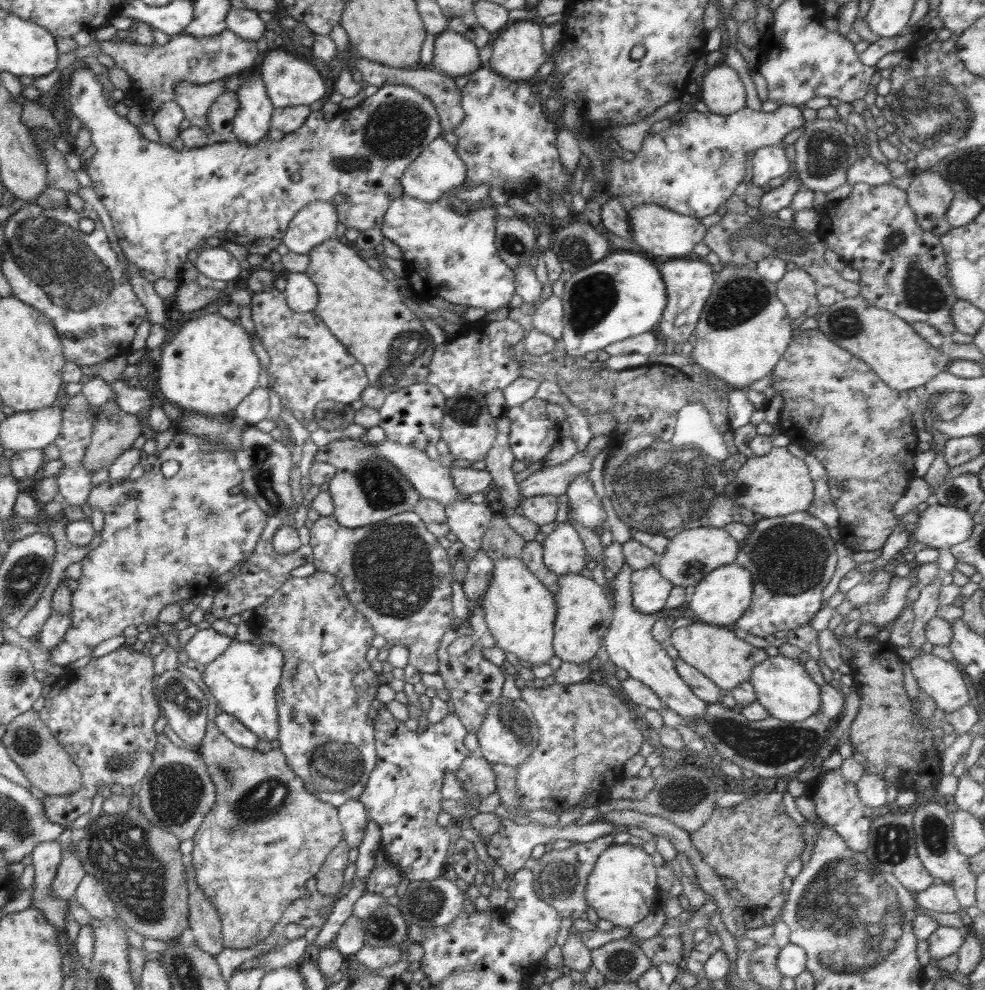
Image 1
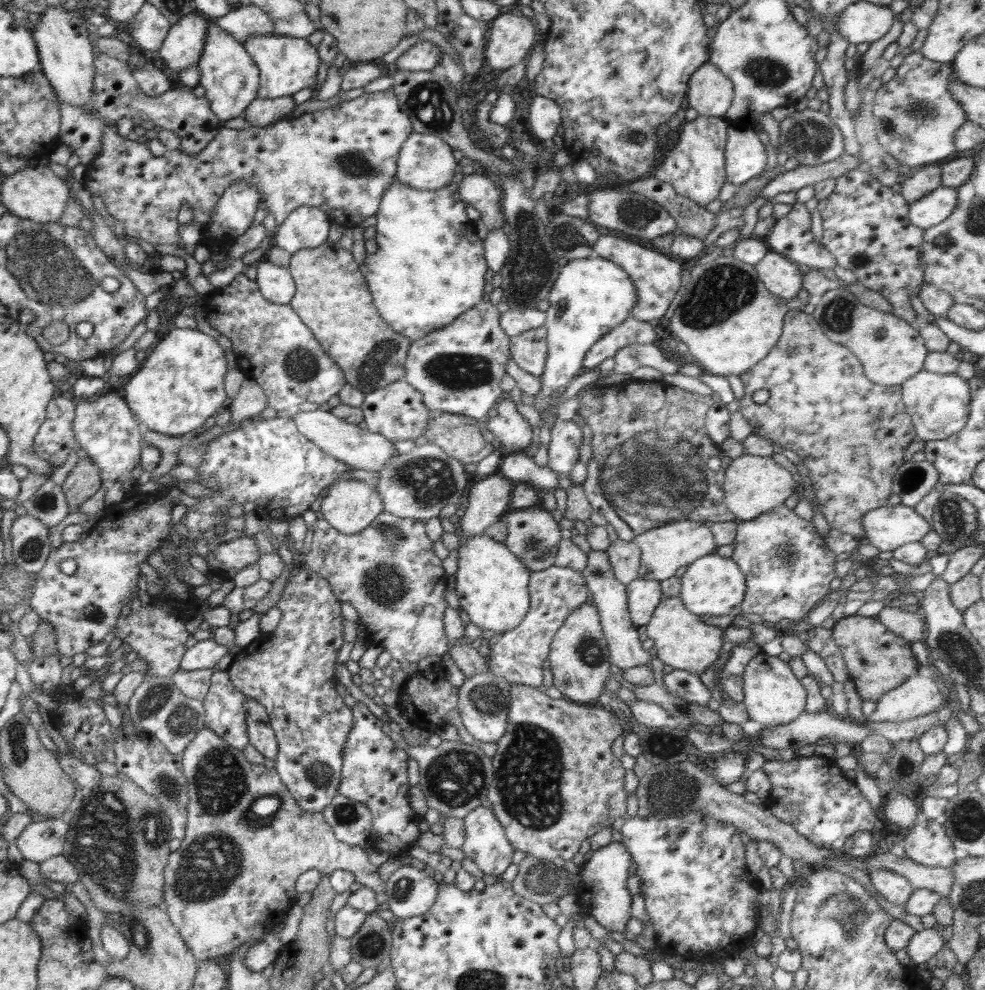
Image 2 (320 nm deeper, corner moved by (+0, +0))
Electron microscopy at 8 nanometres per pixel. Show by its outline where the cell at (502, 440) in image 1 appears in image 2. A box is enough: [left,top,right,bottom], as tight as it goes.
[503,503,562,571]

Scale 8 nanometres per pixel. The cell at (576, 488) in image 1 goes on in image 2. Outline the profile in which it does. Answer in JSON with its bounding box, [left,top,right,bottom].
[548,419,582,478]

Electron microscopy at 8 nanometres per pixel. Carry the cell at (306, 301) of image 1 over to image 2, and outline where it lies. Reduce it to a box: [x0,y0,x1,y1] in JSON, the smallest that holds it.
[257,259,296,305]

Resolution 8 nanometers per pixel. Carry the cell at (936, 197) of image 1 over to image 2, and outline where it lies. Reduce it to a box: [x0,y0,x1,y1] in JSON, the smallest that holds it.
[899,164,942,204]

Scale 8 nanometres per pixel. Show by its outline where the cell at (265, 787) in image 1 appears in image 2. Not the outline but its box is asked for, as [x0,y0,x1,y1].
[163,728,386,961]

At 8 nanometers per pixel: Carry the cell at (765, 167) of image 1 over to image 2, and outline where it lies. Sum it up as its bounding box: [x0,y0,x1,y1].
[724,124,766,186]

